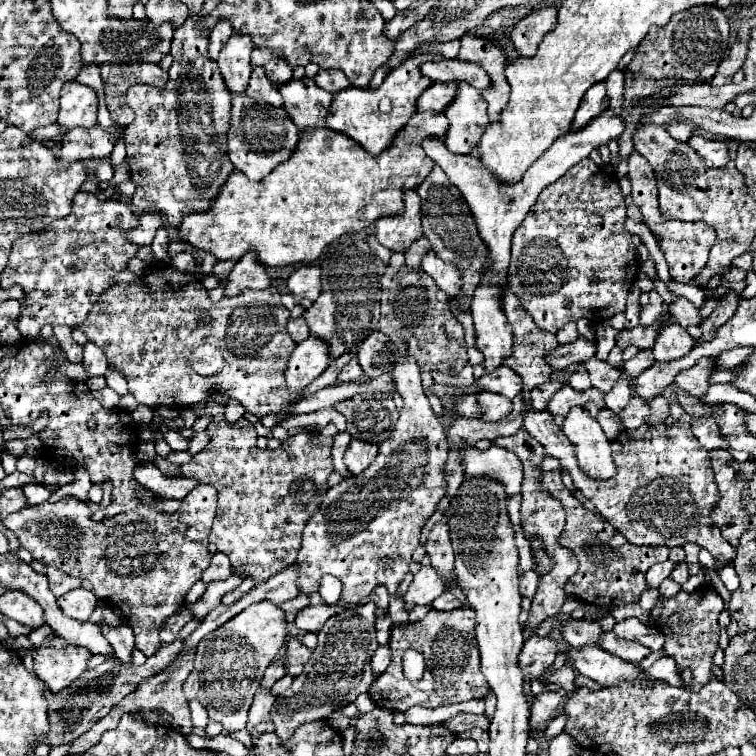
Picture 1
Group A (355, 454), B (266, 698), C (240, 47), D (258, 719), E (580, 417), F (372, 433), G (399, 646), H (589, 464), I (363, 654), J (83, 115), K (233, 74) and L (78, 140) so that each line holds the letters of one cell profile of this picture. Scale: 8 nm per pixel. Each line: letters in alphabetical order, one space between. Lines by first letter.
A
B D
C K
E H
F
G
I
J
L

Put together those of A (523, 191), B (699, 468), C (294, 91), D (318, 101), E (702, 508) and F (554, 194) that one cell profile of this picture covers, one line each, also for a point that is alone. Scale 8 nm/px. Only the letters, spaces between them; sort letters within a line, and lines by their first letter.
A
B E
C D
F

